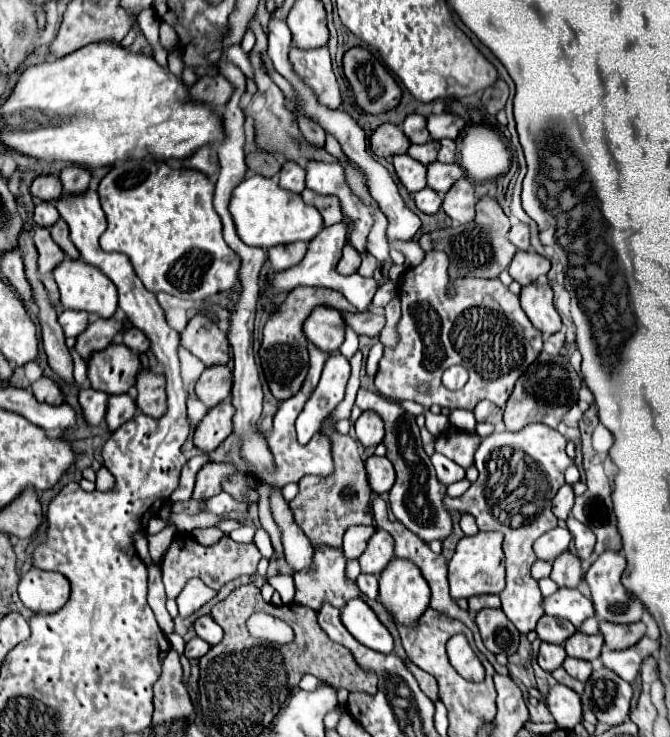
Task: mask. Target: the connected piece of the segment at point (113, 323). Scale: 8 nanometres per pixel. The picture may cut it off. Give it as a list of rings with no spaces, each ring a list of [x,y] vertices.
[[[98,318],[76,338],[74,348],[84,360],[88,360],[94,352],[100,352],[100,350],[104,350],[104,346],[112,344],[112,340],[120,332],[120,328],[122,328],[122,322],[118,322],[114,318],[110,318],[110,320]]]

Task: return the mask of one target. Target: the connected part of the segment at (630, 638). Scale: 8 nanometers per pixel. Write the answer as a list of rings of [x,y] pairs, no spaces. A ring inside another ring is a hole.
[[[600,622],[600,632],[602,632],[608,648],[624,650],[624,648],[634,646],[646,634],[646,626],[644,626],[644,622],[636,622],[636,624],[628,624],[628,626]]]

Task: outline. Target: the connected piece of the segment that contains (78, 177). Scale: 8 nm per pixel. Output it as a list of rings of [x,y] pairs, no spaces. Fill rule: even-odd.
[[[68,166],[60,174],[64,194],[82,194],[88,190],[90,184],[90,172],[80,166]]]

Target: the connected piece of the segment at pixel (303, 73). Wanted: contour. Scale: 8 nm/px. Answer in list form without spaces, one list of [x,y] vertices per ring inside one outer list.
[[[292,46],[290,50],[290,62],[296,68],[296,74],[304,78],[306,86],[312,86],[312,92],[316,94],[318,102],[328,108],[338,108],[342,104],[340,100],[340,88],[336,82],[336,76],[332,72],[330,54],[326,46],[312,48],[312,50],[300,50]]]

